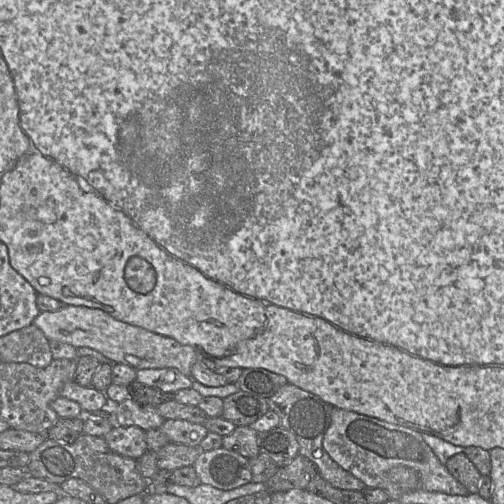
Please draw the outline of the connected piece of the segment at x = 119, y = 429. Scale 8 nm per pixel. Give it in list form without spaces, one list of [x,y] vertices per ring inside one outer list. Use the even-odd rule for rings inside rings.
[[[114,426],[104,439],[113,452],[132,459],[148,451],[146,432],[137,426]]]

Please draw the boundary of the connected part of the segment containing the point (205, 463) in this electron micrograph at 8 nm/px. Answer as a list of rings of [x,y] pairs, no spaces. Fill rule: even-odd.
[[[224,447],[203,451],[193,467],[202,484],[221,490],[232,490],[252,481],[249,459]]]

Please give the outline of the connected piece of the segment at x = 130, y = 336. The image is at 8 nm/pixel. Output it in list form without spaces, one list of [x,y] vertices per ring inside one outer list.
[[[63,306],[57,311],[40,312],[33,324],[44,333],[49,341],[67,343],[76,349],[91,348],[107,357],[112,364],[124,364],[136,370],[175,368],[183,375],[191,377],[192,366],[198,360],[198,353],[191,346],[139,326],[119,321],[96,308]]]

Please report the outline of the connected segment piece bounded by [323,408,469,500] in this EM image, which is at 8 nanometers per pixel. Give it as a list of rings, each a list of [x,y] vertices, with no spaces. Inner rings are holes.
[[[333,408],[331,424],[324,434],[323,448],[338,465],[363,482],[366,488],[382,489],[393,500],[399,500],[403,496],[403,492],[388,478],[387,473],[392,468],[399,466],[411,468],[418,473],[419,490],[460,496],[469,494],[466,487],[452,476],[446,466],[438,460],[424,441],[422,433],[407,427],[356,412]]]

